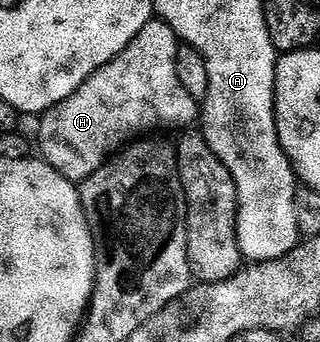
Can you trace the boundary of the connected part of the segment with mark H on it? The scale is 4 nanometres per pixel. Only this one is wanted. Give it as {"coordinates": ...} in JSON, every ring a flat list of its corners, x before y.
{"coordinates":[[149,22,136,36,136,40,132,40,132,44,128,44,128,48,120,52,120,56,104,64,104,68,97,70,88,80,84,80,84,84,80,84,80,88,72,96,68,96,68,100,41,115,42,127,36,139,37,145,42,145,41,157,52,168,59,170,68,181,81,184,91,178,111,155,123,149,132,136,157,131,154,130,157,126,193,127,200,118,200,102,190,95,188,88,184,88,180,76,176,76,176,52,179,45,173,28,167,22]]}

